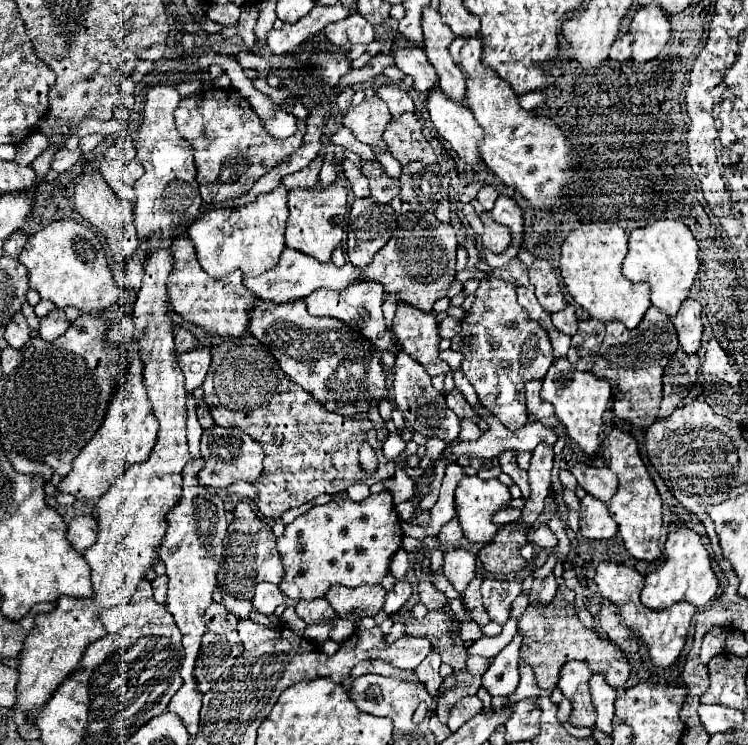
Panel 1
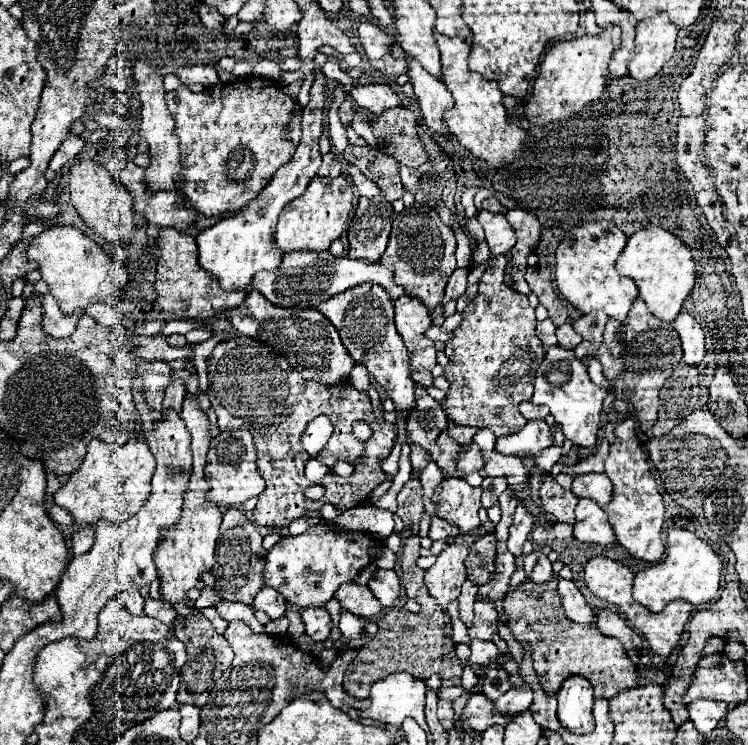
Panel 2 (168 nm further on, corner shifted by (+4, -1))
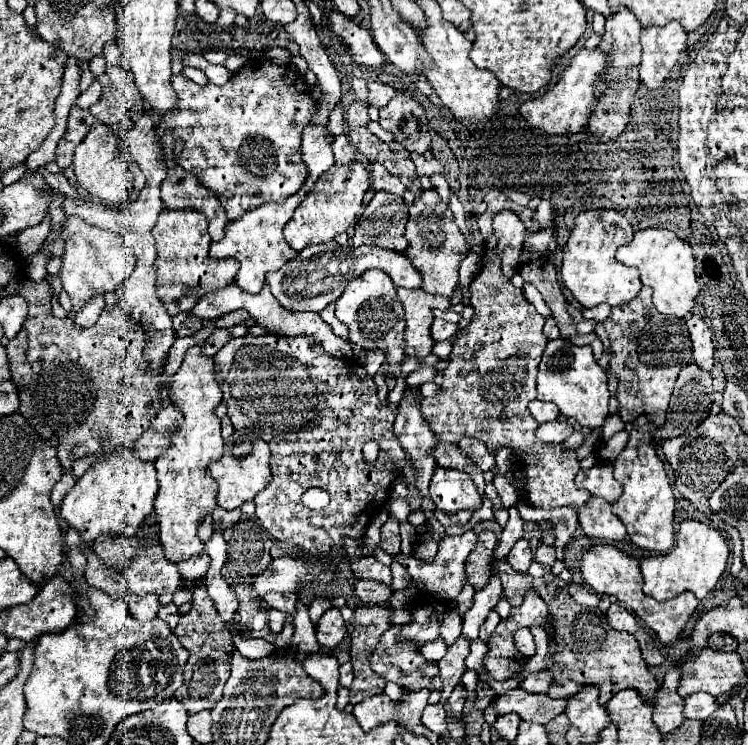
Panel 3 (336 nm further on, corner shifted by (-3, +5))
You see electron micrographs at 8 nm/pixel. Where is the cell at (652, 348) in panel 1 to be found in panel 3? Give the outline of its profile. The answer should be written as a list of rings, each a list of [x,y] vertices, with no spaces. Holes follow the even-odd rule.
[[[643,287],[633,301],[613,307],[603,327],[613,351],[611,369],[619,377],[617,401],[621,407],[621,419],[631,423],[639,415],[645,415],[651,423],[661,427],[669,411],[669,399],[679,371],[691,361],[691,339],[685,337],[685,321],[657,313],[649,287]]]

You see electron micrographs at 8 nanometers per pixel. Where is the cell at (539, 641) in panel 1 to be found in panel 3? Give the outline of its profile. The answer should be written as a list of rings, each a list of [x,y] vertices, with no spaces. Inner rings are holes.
[[[491,559],[491,565],[497,569],[497,575],[501,579],[503,593],[509,595],[511,603],[521,603],[527,589],[535,589],[543,601],[549,605],[549,623],[547,635],[549,635],[549,647],[551,655],[555,657],[555,665],[549,669],[553,673],[553,685],[549,689],[549,697],[573,697],[579,693],[585,685],[597,685],[599,687],[599,703],[605,707],[607,701],[623,691],[623,689],[635,689],[647,703],[655,701],[657,695],[657,681],[653,673],[649,671],[647,663],[641,657],[639,643],[629,633],[615,631],[609,623],[605,613],[599,607],[583,607],[573,601],[573,597],[567,591],[567,585],[557,575],[545,575],[545,577],[531,577],[523,573],[515,573],[505,559]]]

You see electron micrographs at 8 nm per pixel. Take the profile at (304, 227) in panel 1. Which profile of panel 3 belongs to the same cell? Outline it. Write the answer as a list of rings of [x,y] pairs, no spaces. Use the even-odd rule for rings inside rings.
[[[353,161],[341,167],[333,165],[317,179],[317,185],[313,185],[313,189],[295,209],[293,217],[285,225],[285,241],[295,251],[301,251],[307,245],[325,243],[331,241],[335,235],[345,233],[347,227],[355,221],[369,187],[369,169],[363,163]]]

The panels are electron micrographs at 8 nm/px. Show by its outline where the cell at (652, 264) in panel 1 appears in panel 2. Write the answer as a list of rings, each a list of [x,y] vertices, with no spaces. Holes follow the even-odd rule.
[[[648,227],[632,233],[622,255],[616,261],[616,269],[620,275],[636,281],[640,297],[646,301],[648,311],[662,321],[674,321],[682,309],[686,295],[694,287],[696,265],[692,259],[692,251],[682,243],[676,235],[662,227]]]

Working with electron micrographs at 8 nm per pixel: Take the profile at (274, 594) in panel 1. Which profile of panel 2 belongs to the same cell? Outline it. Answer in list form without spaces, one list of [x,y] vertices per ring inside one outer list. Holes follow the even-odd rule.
[[[262,587],[262,589],[258,591],[258,595],[254,597],[252,607],[254,607],[256,611],[264,611],[270,619],[278,619],[278,617],[282,617],[284,611],[286,611],[286,601],[284,601],[284,597],[282,597],[278,591],[274,591],[272,587]]]

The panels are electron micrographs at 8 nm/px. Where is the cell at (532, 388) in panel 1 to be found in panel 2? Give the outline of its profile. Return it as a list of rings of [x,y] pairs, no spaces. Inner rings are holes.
[[[522,401],[522,403],[520,403],[520,413],[522,413],[528,421],[530,421],[530,419],[544,419],[544,417],[548,415],[546,407],[538,407],[538,405],[530,403],[530,401]]]

